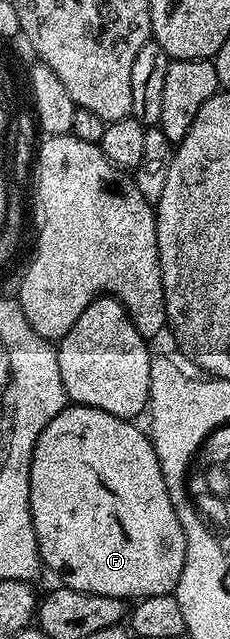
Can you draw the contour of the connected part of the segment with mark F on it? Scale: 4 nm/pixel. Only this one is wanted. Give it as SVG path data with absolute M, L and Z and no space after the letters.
M68 405L63 411L49 421L37 437L37 445L33 449L33 461L29 469L29 505L33 517L33 529L37 533L39 557L44 568L47 567L55 575L60 575L62 586L72 587L85 593L97 593L101 597L117 597L128 601L138 601L145 597L161 597L174 592L181 577L181 569L185 565L187 542L181 529L181 521L177 521L177 509L173 509L173 501L169 501L169 489L165 489L165 477L161 477L161 461L157 461L157 453L151 444L151 436L146 430L138 427L138 422L113 417L113 413L105 413L101 409Z

